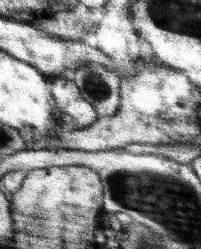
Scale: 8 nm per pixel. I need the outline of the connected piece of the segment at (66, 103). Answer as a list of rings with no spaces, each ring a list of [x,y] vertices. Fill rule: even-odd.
[[[57,76],[52,82],[52,97],[55,98],[59,110],[72,117],[77,129],[90,127],[99,120],[96,110],[82,98],[74,81]]]

